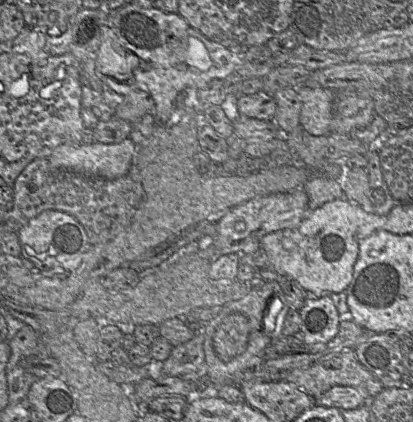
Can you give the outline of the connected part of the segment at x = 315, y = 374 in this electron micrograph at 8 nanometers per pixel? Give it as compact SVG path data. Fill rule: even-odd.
M354 349L343 350L322 362L316 362L308 368L293 370L282 375L282 380L295 384L311 398L320 397L335 385L356 388L365 400L373 399L384 389L380 380L359 362Z

